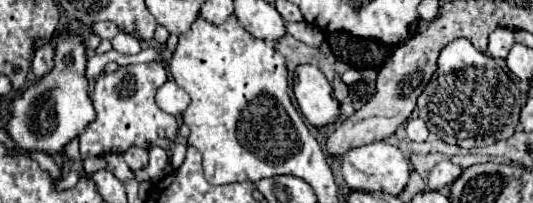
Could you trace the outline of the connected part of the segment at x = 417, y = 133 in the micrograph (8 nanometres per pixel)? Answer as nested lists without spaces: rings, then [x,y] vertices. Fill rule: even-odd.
[[[419,117],[409,119],[409,121],[405,123],[405,129],[407,129],[407,137],[409,137],[411,141],[425,141],[427,135],[429,135],[427,127],[423,125],[423,121],[421,121]]]

